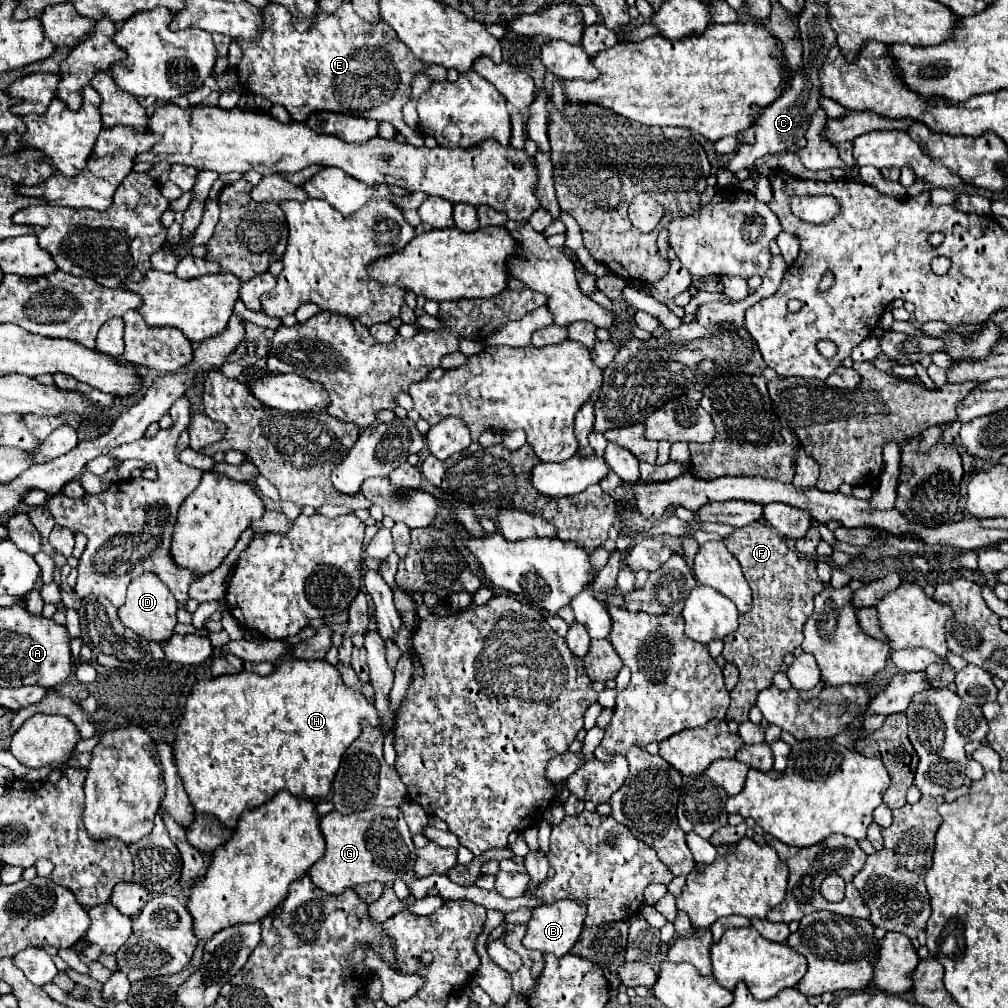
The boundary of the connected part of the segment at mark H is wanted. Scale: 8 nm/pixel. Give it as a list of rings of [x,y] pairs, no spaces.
[[[283,660],[281,664],[277,664],[275,672],[269,676],[259,676],[253,672],[237,672],[237,674],[227,674],[227,676],[219,676],[219,678],[203,678],[193,686],[193,692],[187,698],[187,710],[179,722],[179,728],[175,732],[175,744],[173,744],[173,754],[175,754],[175,764],[179,770],[179,776],[185,784],[185,792],[191,798],[191,804],[195,806],[197,814],[207,814],[217,818],[223,826],[235,828],[239,816],[245,810],[253,810],[265,802],[269,802],[279,790],[289,790],[293,796],[299,798],[317,798],[317,796],[325,796],[331,788],[331,782],[337,774],[339,762],[343,752],[347,750],[347,746],[361,734],[359,728],[359,720],[361,718],[371,718],[373,716],[373,708],[369,706],[367,698],[359,692],[359,690],[351,690],[343,684],[341,674],[337,672],[335,666],[331,666],[325,660]]]

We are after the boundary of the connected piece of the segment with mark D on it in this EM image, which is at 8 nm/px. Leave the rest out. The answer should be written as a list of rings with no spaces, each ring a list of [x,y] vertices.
[[[143,574],[141,578],[135,578],[135,582],[129,584],[127,600],[119,608],[119,618],[135,634],[143,636],[149,642],[161,644],[173,636],[173,628],[177,624],[175,612],[177,612],[177,600],[169,594],[165,584],[155,574]]]

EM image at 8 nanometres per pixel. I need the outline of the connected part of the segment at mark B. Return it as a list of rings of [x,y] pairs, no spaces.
[[[559,900],[533,910],[527,924],[527,934],[523,944],[543,954],[551,952],[557,958],[565,956],[577,942],[583,922],[587,916],[587,906],[583,902]]]

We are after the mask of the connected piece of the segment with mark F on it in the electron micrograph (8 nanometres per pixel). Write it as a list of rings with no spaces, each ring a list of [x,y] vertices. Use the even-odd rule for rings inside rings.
[[[751,522],[723,538],[727,550],[737,558],[753,592],[753,610],[739,618],[739,628],[723,638],[723,658],[739,668],[739,682],[731,690],[727,720],[743,724],[755,706],[757,694],[773,684],[783,656],[803,642],[803,626],[813,614],[813,598],[823,590],[815,572],[815,560],[793,552],[785,538],[765,522]]]

